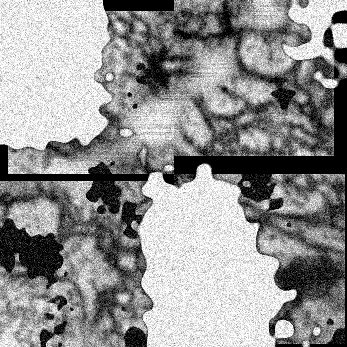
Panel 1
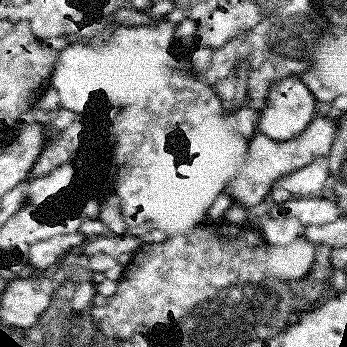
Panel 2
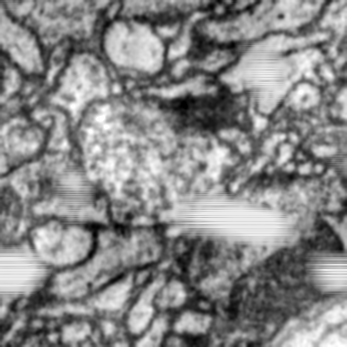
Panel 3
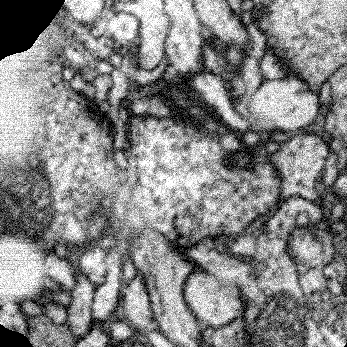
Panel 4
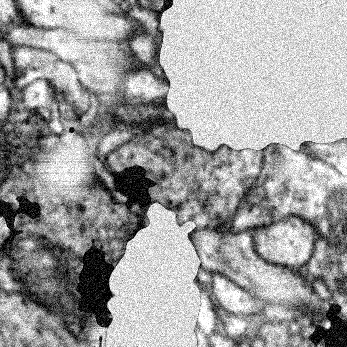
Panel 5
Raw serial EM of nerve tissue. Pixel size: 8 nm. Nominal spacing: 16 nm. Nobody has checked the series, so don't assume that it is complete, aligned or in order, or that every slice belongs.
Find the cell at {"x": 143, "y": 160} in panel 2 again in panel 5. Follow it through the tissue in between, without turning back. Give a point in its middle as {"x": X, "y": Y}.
{"x": 193, "y": 183}

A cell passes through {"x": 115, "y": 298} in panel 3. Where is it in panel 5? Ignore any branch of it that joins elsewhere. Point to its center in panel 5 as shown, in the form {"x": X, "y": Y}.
{"x": 230, "y": 296}

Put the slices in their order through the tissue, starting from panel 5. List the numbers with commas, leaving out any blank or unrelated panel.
5, 4, 3, 2, 1

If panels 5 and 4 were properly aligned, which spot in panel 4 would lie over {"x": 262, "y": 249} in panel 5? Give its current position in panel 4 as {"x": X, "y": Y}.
{"x": 191, "y": 289}

